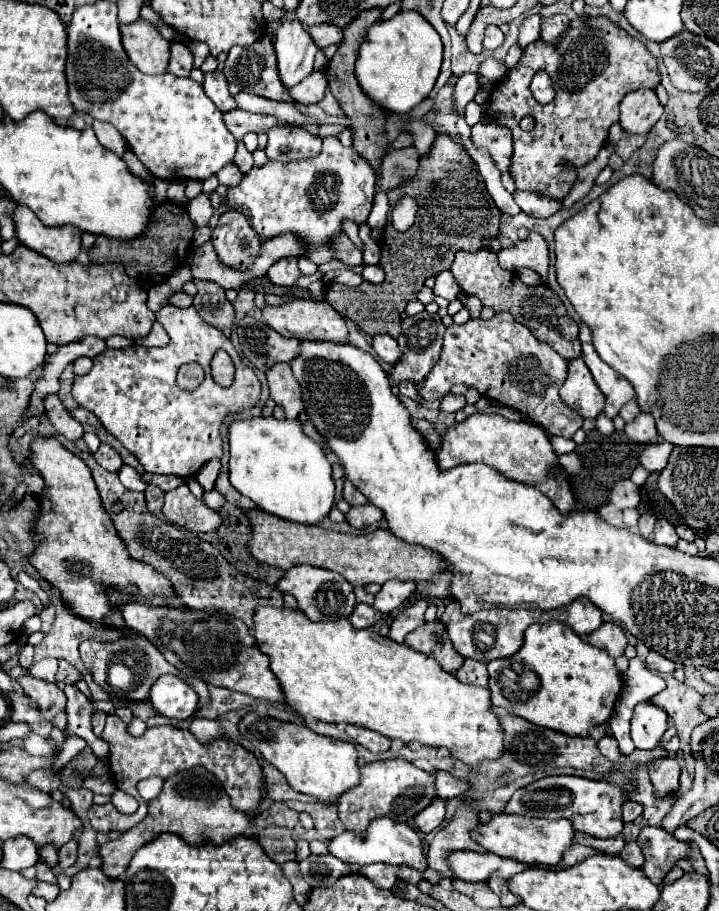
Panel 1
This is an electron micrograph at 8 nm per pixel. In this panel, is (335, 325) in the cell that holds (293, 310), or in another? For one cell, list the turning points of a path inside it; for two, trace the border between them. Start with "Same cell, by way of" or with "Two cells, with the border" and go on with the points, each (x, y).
Same cell, by way of (323, 324)

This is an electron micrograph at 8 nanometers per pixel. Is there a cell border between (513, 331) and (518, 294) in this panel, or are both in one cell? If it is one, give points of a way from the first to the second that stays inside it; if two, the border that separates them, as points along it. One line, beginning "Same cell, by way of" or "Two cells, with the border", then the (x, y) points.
Two cells, with the border (496, 313), (510, 312), (517, 322), (531, 330), (537, 340), (548, 344), (557, 354), (560, 354), (569, 361)

